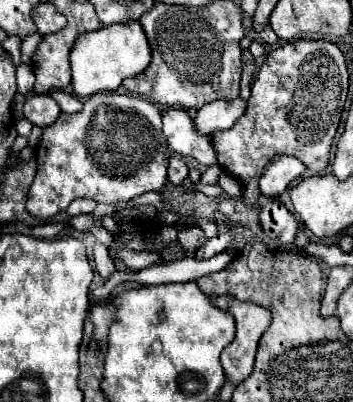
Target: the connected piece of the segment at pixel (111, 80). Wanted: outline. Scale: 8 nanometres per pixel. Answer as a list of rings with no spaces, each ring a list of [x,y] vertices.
[[[129,21],[125,25],[111,25],[81,33],[73,43],[69,61],[73,71],[73,93],[79,99],[87,99],[99,91],[117,91],[125,77],[139,75],[151,63],[151,51],[139,21]]]

